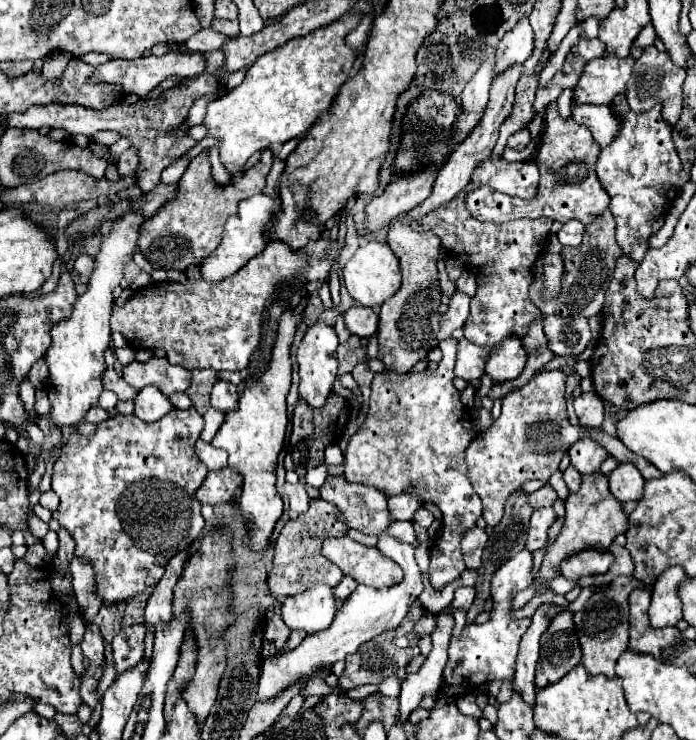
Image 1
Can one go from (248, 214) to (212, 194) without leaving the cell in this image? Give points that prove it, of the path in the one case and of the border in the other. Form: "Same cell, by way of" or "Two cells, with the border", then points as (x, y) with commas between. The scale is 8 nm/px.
Two cells, with the border (210, 256), (221, 243), (225, 224), (231, 216), (237, 214), (239, 204), (243, 200), (251, 198), (251, 196), (263, 193)

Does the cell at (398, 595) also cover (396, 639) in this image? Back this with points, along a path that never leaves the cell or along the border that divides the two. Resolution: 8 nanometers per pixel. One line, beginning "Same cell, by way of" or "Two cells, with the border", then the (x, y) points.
Two cells, with the border (345, 661), (348, 655), (355, 655), (364, 643), (371, 641), (383, 632), (391, 631), (400, 626), (403, 619), (408, 615), (411, 605), (414, 604)

